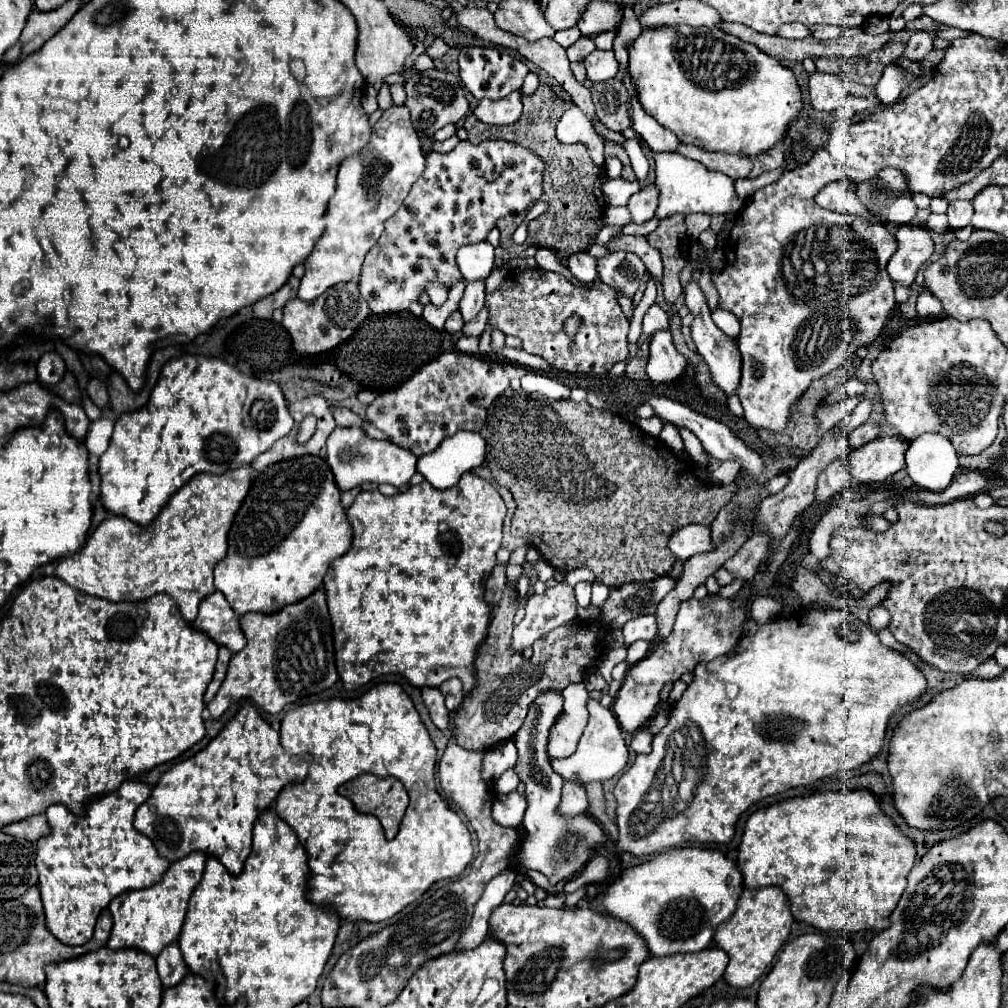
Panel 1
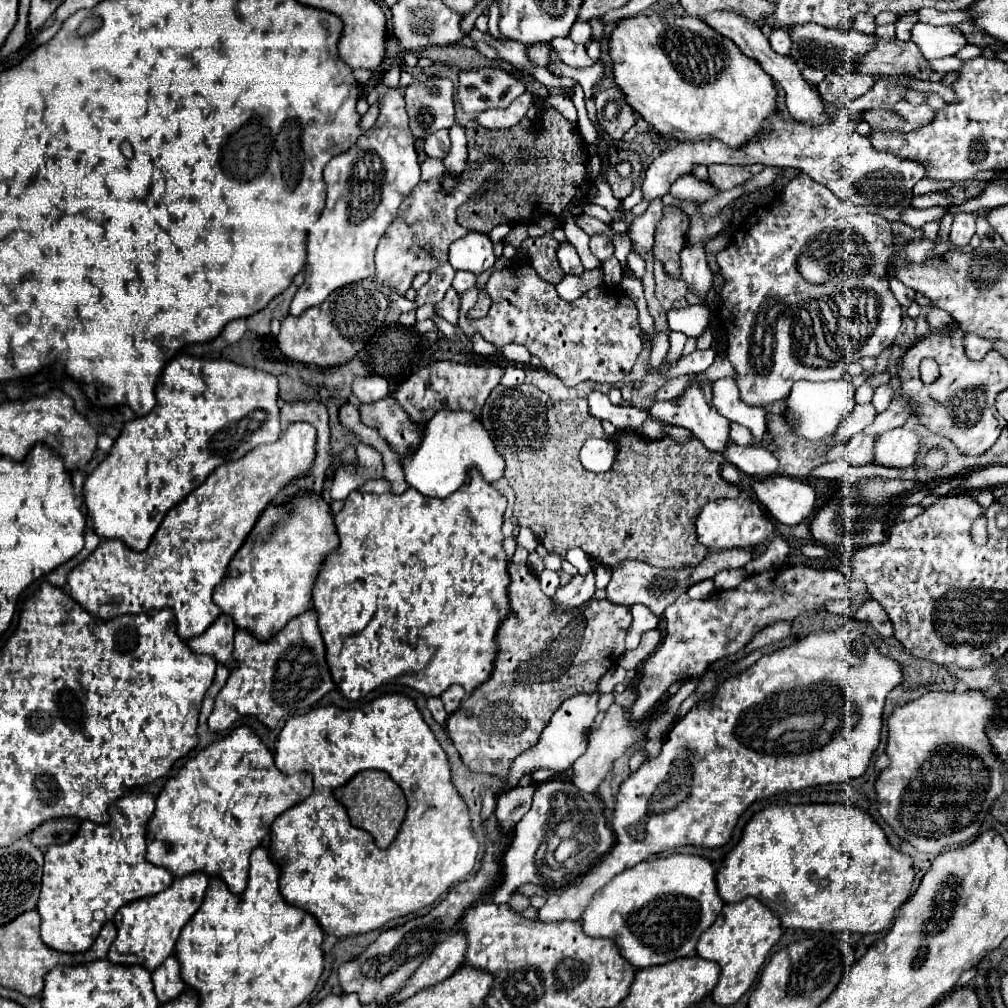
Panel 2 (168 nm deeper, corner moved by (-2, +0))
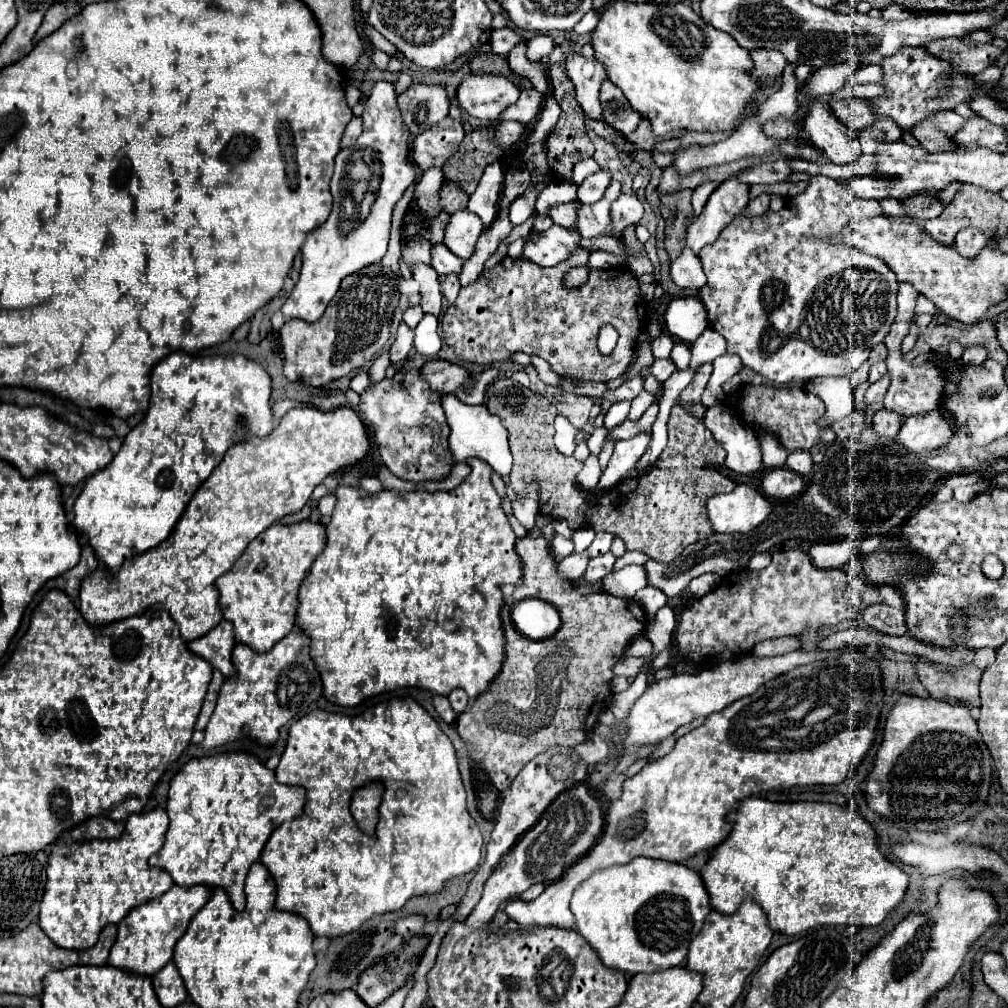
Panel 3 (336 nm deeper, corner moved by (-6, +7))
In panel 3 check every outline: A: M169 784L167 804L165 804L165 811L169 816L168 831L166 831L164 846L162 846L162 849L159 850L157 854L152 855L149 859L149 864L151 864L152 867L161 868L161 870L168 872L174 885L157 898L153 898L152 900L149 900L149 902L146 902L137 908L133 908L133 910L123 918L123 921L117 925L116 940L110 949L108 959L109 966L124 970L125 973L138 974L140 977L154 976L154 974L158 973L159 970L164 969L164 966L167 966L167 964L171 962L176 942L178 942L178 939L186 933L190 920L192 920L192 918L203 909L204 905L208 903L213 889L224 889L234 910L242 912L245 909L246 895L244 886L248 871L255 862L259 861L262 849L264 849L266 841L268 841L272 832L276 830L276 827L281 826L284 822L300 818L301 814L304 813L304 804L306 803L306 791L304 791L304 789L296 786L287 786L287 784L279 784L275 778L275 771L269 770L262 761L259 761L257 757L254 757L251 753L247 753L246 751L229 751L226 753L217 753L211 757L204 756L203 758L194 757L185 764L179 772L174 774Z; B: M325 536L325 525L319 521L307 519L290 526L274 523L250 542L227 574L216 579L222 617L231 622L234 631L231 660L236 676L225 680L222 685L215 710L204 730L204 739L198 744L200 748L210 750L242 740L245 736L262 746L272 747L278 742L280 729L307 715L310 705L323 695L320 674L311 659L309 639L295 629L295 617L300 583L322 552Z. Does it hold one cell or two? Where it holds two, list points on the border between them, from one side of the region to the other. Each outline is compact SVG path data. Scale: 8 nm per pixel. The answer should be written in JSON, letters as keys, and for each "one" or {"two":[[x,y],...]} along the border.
{"A":{"two":[[174,885],[188,886],[201,884],[211,890]]},"B":{"two":[[294,629],[267,651],[263,652],[255,651],[243,643],[235,643]]}}

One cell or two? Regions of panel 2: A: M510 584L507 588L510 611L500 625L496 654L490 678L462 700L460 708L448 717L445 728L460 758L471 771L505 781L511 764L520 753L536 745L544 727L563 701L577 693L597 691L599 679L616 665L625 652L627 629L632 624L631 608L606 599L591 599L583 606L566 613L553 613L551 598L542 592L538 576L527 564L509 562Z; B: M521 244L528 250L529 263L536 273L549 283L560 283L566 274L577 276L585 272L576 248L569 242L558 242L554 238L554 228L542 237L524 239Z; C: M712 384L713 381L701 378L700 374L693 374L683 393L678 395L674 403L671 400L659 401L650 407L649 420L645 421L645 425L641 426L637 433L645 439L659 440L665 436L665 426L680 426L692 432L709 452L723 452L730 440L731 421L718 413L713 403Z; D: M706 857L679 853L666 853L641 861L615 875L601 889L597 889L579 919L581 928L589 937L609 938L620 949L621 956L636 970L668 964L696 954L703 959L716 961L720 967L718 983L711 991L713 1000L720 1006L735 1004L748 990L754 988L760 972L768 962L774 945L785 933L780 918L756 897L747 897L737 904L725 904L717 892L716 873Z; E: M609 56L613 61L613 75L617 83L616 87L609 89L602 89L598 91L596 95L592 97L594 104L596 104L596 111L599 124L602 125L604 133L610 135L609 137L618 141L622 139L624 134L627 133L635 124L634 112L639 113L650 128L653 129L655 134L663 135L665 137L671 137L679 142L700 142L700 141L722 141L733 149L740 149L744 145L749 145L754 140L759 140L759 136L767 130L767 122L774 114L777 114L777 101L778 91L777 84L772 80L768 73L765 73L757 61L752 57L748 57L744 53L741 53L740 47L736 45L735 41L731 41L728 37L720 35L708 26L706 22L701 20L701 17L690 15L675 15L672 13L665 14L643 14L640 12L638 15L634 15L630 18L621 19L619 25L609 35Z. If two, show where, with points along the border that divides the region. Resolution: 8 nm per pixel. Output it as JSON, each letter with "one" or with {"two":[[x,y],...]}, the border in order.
{"A":"one","B":{"two":[[561,243],[556,248],[555,256],[556,263],[565,274]]},"C":"one","D":{"two":[[724,903],[721,911],[697,940],[696,952]]},"E":{"two":[[617,85],[625,99],[633,112]]}}

